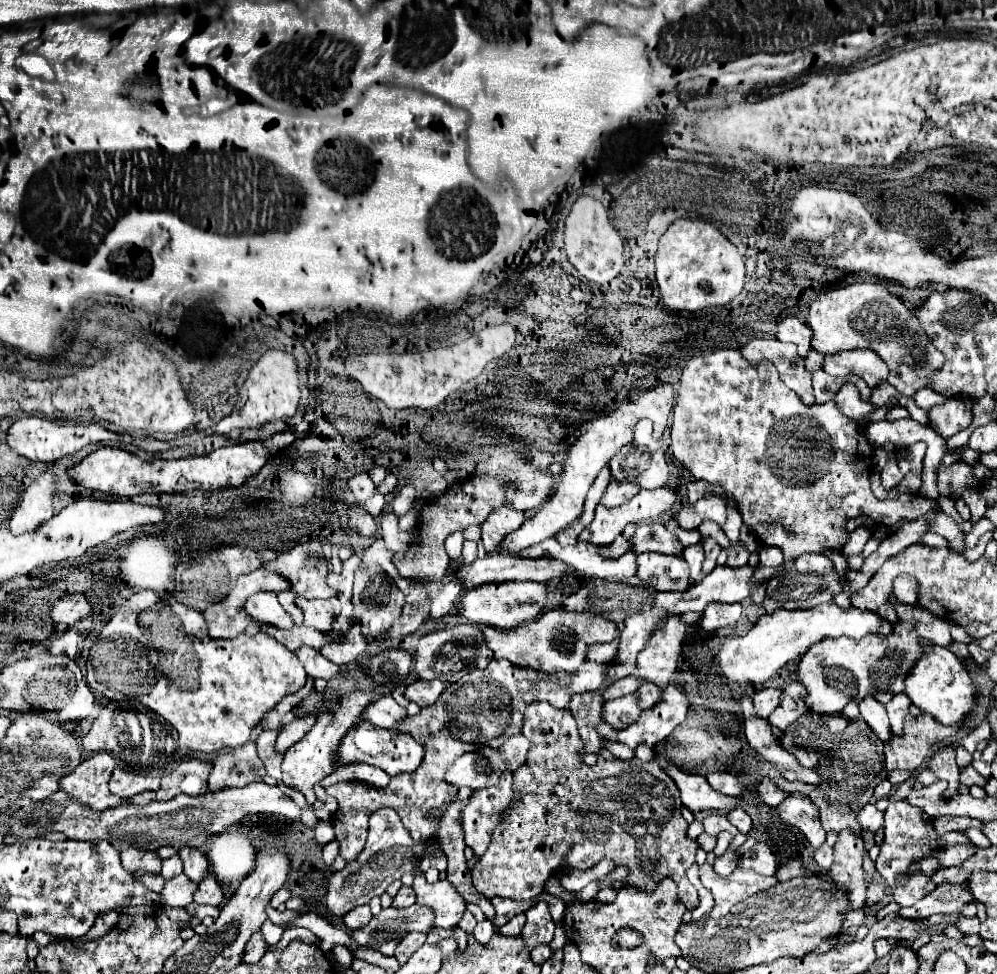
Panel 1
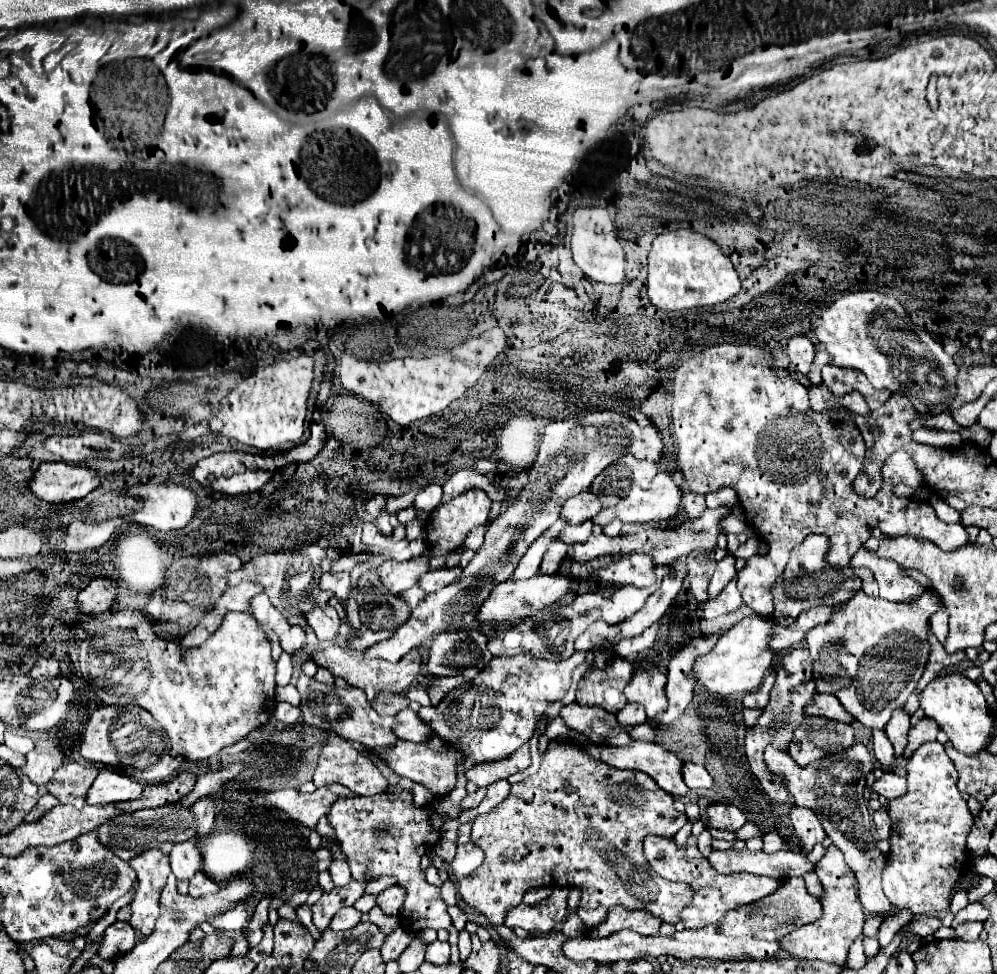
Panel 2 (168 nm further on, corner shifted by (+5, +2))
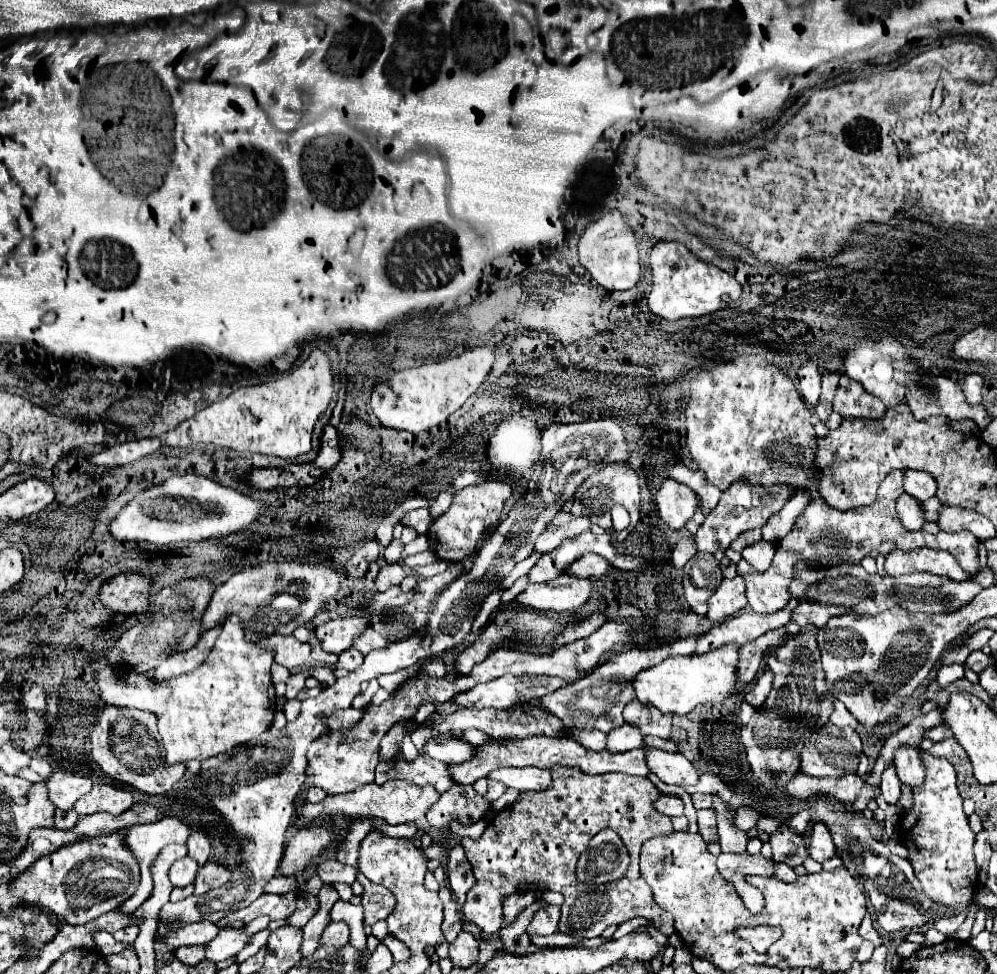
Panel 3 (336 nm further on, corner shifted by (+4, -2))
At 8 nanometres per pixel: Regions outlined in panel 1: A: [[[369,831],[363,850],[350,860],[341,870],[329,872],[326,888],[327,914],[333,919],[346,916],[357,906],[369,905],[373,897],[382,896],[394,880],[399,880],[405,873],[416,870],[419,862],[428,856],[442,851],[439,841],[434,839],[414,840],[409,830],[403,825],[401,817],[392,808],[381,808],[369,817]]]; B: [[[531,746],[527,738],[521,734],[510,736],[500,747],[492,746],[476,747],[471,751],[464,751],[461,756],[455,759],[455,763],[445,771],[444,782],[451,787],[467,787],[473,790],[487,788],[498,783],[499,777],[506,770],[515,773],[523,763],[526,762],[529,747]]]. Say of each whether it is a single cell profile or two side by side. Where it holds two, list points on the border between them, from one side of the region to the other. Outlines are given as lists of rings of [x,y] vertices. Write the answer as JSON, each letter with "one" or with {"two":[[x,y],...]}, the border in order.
{"A":"one","B":"one"}

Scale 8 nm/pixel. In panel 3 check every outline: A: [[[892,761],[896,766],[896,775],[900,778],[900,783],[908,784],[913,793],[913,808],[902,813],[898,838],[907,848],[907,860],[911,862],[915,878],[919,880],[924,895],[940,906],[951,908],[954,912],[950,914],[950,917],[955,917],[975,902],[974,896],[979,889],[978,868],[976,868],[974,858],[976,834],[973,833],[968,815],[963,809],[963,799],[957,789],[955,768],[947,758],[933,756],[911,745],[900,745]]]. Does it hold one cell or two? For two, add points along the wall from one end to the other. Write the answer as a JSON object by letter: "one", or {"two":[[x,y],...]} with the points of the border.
{"A":{"two":[[920,750],[918,757],[925,768],[924,778],[917,786],[912,788]]}}

